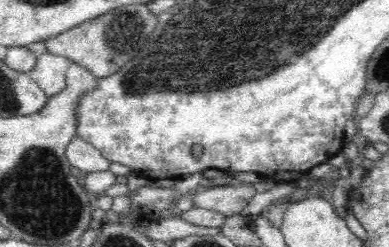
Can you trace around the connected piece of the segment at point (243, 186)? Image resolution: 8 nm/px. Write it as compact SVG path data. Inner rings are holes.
M231 183L200 188L193 194L194 206L230 216L238 214L251 203L256 189L250 183Z

